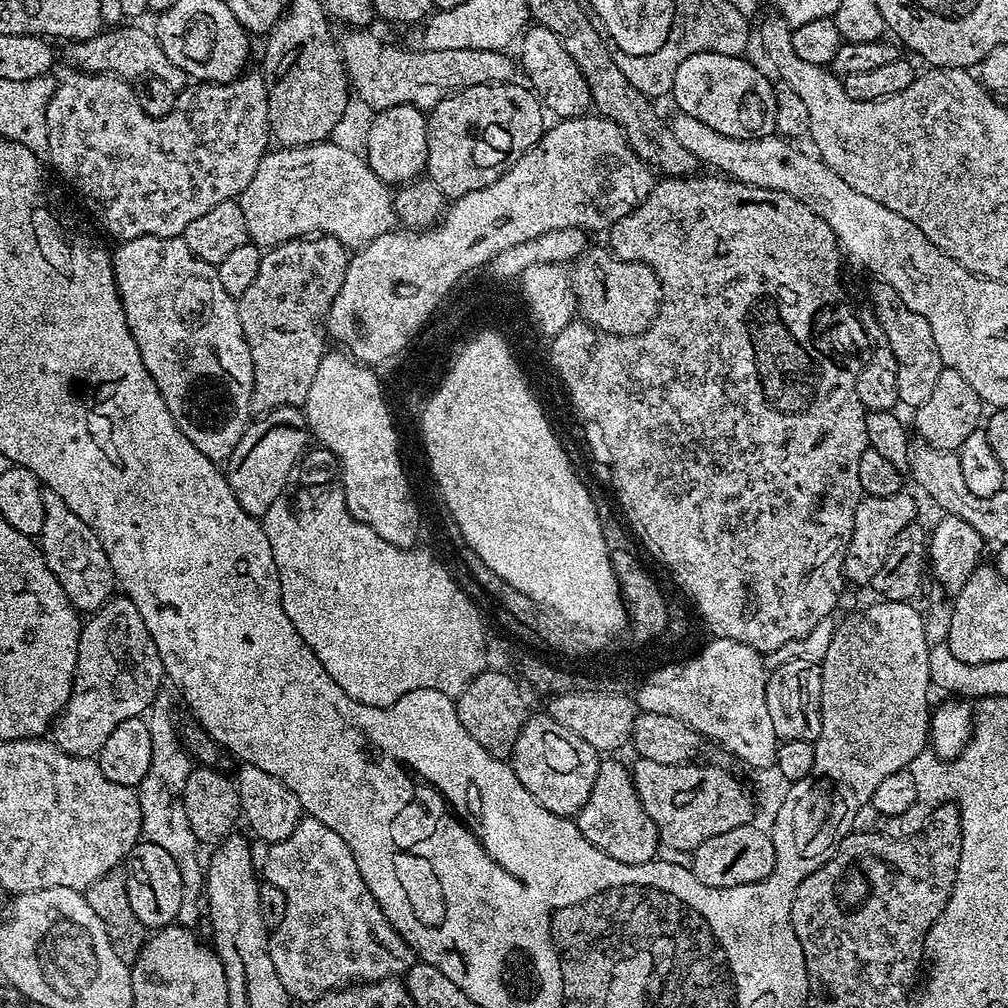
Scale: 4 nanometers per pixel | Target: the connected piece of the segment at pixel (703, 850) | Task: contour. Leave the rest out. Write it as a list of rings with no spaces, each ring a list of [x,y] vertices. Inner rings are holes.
[[[755,823],[738,826],[738,830],[726,830],[726,834],[717,834],[715,838],[706,838],[702,846],[692,854],[692,873],[702,886],[711,888],[729,888],[746,886],[762,882],[774,870],[774,842],[767,831],[756,828]]]

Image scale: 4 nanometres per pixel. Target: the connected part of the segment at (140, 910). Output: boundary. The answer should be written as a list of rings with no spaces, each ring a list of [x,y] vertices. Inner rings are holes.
[[[141,842],[129,850],[122,867],[126,878],[126,895],[130,898],[130,906],[134,909],[138,922],[142,922],[148,930],[175,925],[184,897],[184,883],[178,862],[174,862],[174,858],[170,858],[170,854],[162,850],[162,846]]]

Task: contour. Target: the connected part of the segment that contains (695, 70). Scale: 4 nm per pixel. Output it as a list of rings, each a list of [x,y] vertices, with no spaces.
[[[703,52],[686,58],[686,62],[682,62],[674,74],[670,96],[676,99],[675,107],[679,111],[690,114],[690,118],[698,118],[698,122],[706,122],[710,130],[718,130],[718,134],[726,134],[726,138],[753,140],[776,132],[776,90],[773,81],[768,81],[744,56]]]

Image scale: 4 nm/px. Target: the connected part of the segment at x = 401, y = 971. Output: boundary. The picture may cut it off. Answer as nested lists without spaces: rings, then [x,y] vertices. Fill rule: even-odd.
[[[305,815],[290,838],[268,845],[262,876],[286,894],[286,918],[282,926],[271,929],[268,953],[293,1001],[311,1002],[357,982],[400,978],[412,967],[412,949],[390,926],[362,882],[350,846],[330,826]]]

